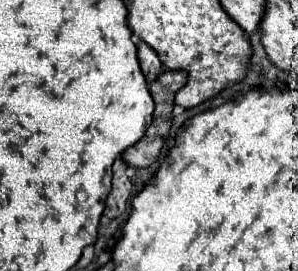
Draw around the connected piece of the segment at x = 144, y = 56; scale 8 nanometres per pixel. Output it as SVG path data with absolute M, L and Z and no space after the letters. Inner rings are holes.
M139 42L137 48L139 48L139 64L141 64L141 70L143 70L145 78L147 78L147 82L151 84L161 74L161 70L163 70L161 68L161 62L159 62L155 50L151 46L145 46L145 42Z

